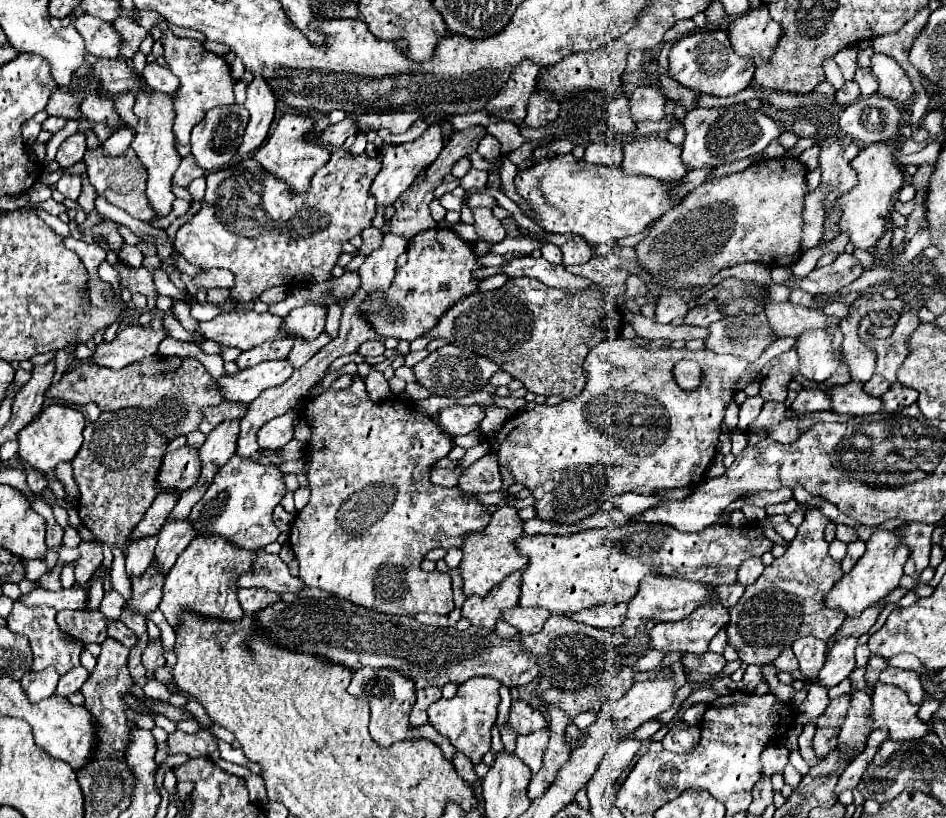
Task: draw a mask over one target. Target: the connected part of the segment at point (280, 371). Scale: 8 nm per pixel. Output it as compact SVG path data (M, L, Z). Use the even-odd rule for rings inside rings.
M274 360L274 362L262 362L256 368L240 370L232 376L222 376L214 380L218 392L228 402L242 402L250 404L262 390L280 386L292 376L294 368L286 360Z

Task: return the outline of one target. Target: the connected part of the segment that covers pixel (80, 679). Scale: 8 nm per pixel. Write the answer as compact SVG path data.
M82 666L72 668L72 672L66 672L66 674L60 678L58 688L56 688L56 694L60 694L60 696L70 696L70 694L78 692L80 686L88 680L88 676L90 676L90 674L88 674L86 668L82 668Z

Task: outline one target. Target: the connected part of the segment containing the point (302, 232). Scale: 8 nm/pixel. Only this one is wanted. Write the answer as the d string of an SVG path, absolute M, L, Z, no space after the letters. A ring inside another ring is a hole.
M336 148L330 162L312 176L308 194L296 194L290 188L282 190L284 182L266 172L254 158L246 158L236 166L224 166L206 174L206 196L202 208L176 232L174 248L194 266L226 268L234 272L236 284L230 290L230 300L238 304L256 300L272 286L324 282L330 278L328 270L336 266L336 260L342 254L342 242L358 236L376 216L376 200L372 200L368 188L380 168L382 164L376 158L368 158L366 154L354 156L346 148Z

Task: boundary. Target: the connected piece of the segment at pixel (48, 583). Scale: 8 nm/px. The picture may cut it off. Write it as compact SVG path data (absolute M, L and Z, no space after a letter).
M54 568L50 574L44 574L44 576L40 578L40 586L50 588L50 590L60 590L60 588L62 588L62 586L60 586L60 570Z

